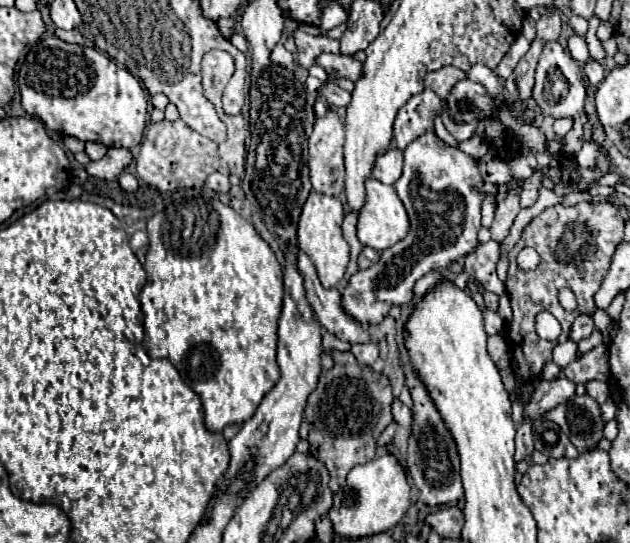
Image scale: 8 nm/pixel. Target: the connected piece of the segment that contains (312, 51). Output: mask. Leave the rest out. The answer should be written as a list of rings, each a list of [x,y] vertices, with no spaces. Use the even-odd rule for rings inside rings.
[[[285,20],[285,30],[293,34],[297,44],[297,64],[303,68],[311,68],[315,56],[321,52],[333,52],[339,54],[339,40],[327,38],[327,36],[311,36],[299,30],[299,24],[295,20]]]

